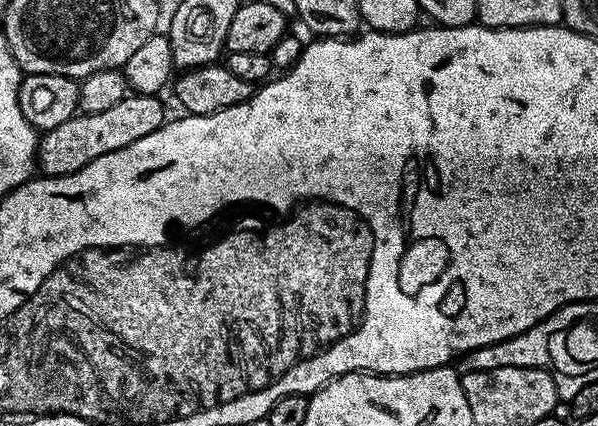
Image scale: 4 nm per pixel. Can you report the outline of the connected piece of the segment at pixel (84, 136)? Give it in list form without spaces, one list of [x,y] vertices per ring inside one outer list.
[[[128,94],[116,102],[116,106],[100,114],[82,112],[56,126],[56,130],[41,133],[36,157],[41,175],[76,174],[76,170],[84,170],[88,162],[96,162],[96,158],[104,158],[104,154],[112,154],[112,150],[124,150],[124,146],[132,146],[132,142],[152,134],[152,130],[160,130],[160,126],[168,119],[166,108],[160,101],[158,96]]]

